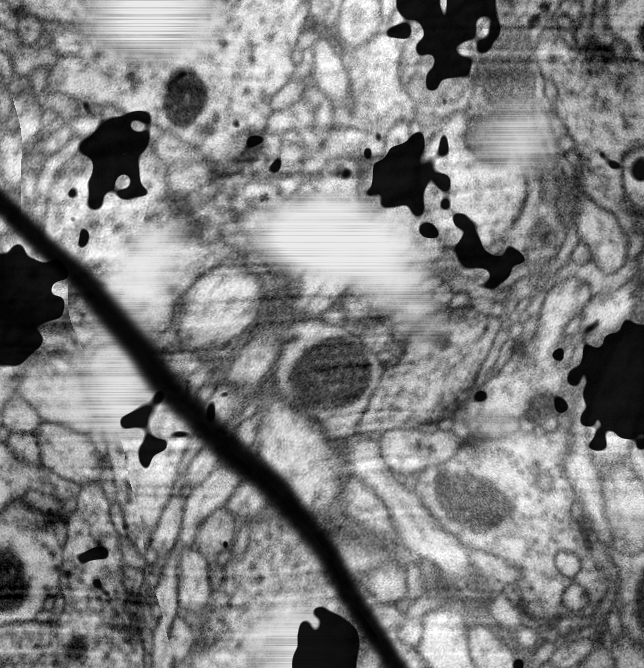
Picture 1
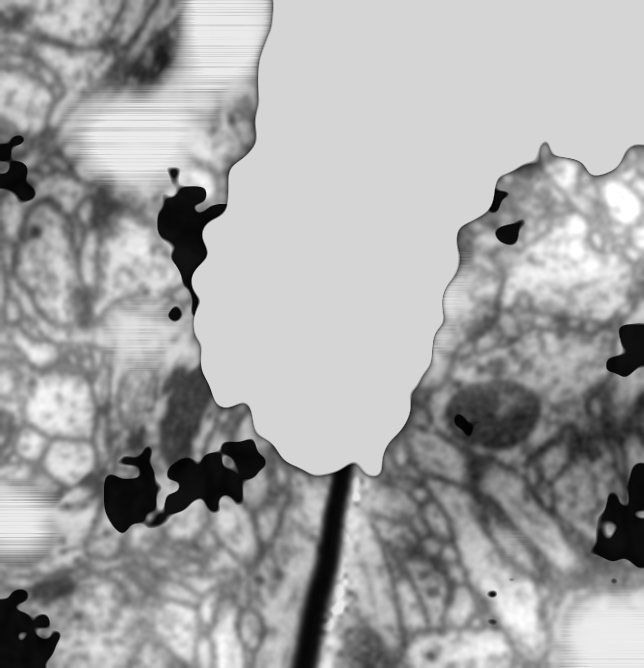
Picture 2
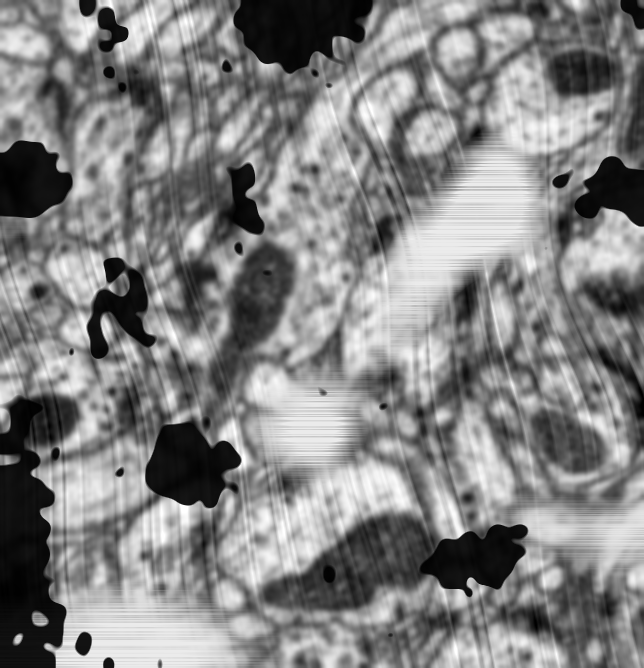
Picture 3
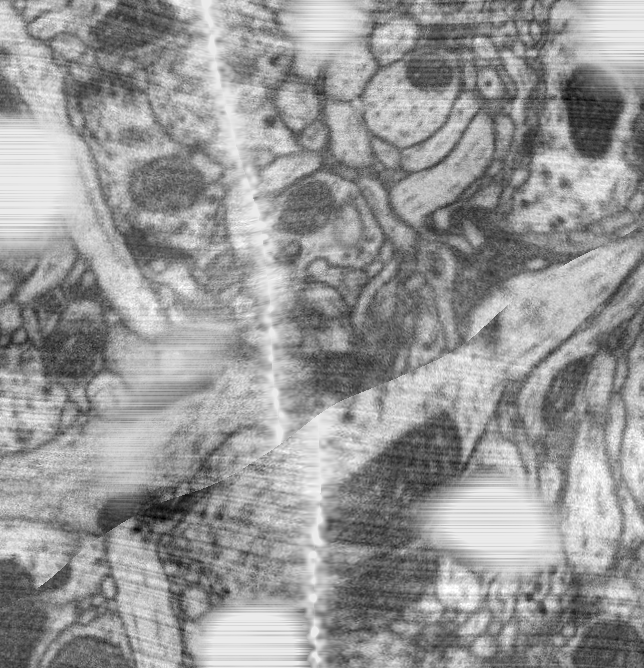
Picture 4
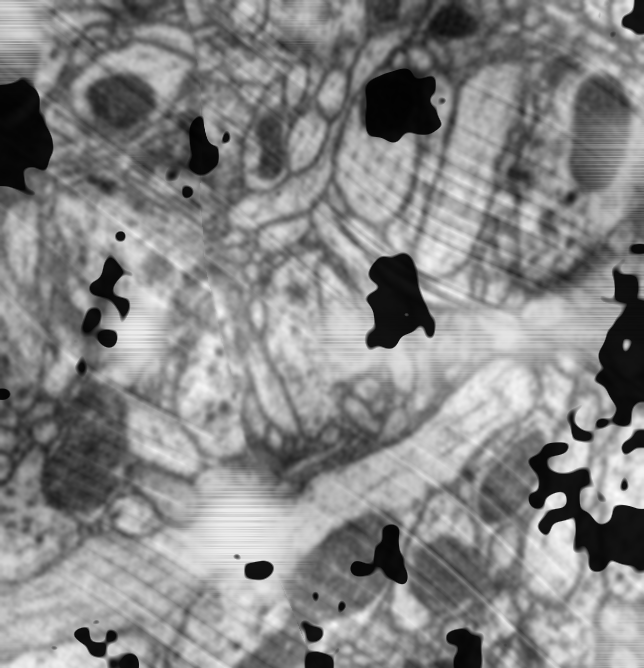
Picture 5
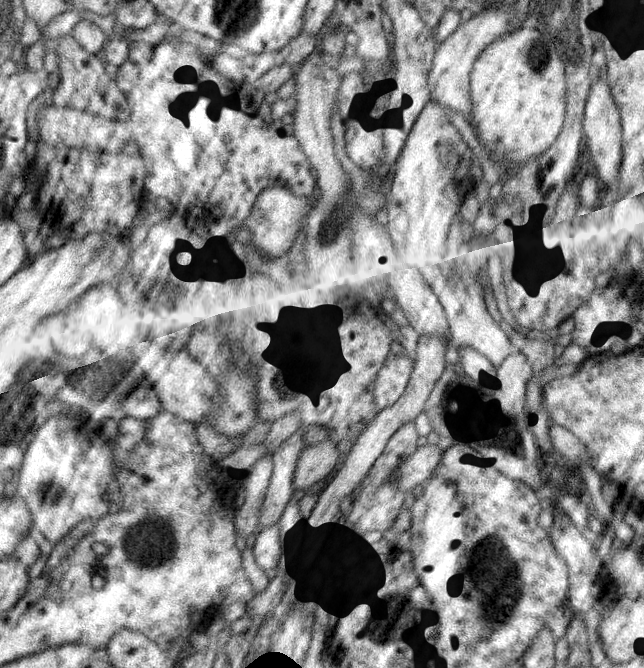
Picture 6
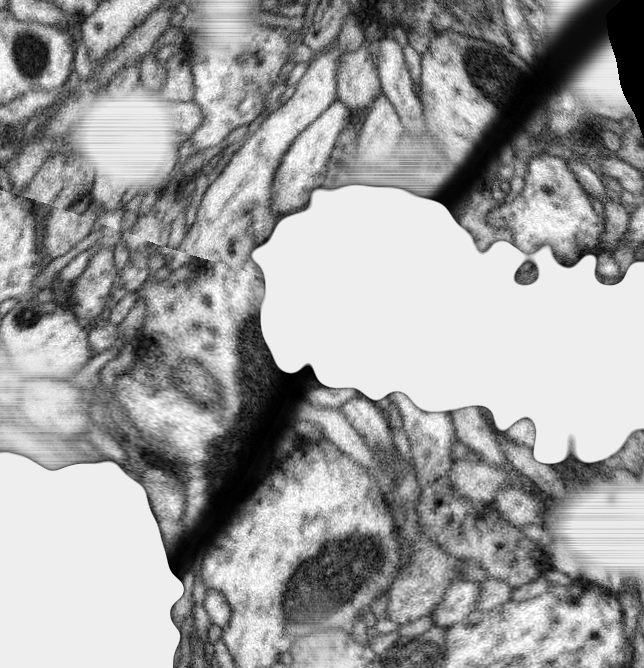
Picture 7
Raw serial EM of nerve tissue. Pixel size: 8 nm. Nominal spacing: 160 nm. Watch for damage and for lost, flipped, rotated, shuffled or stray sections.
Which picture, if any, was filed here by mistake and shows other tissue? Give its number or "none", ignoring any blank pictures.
none

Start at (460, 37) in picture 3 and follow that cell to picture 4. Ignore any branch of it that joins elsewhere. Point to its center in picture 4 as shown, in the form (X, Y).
(391, 41)

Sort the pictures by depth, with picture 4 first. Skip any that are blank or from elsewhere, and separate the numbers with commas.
4, 5, 3, 7, 2, 1, 6

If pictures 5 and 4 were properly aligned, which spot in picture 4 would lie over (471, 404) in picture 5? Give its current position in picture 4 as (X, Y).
(512, 314)

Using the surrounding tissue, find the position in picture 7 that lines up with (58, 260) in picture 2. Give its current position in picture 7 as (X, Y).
(106, 238)

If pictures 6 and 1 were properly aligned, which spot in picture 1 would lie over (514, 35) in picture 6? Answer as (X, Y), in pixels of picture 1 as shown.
(467, 124)

